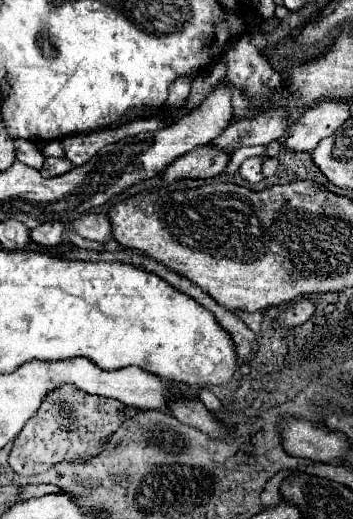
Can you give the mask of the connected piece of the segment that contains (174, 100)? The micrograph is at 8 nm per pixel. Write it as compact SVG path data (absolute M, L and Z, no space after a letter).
M179 79L179 81L177 81L177 83L175 83L171 89L169 89L169 99L167 99L167 103L169 103L171 107L181 105L181 103L187 99L189 91L191 91L189 79Z

